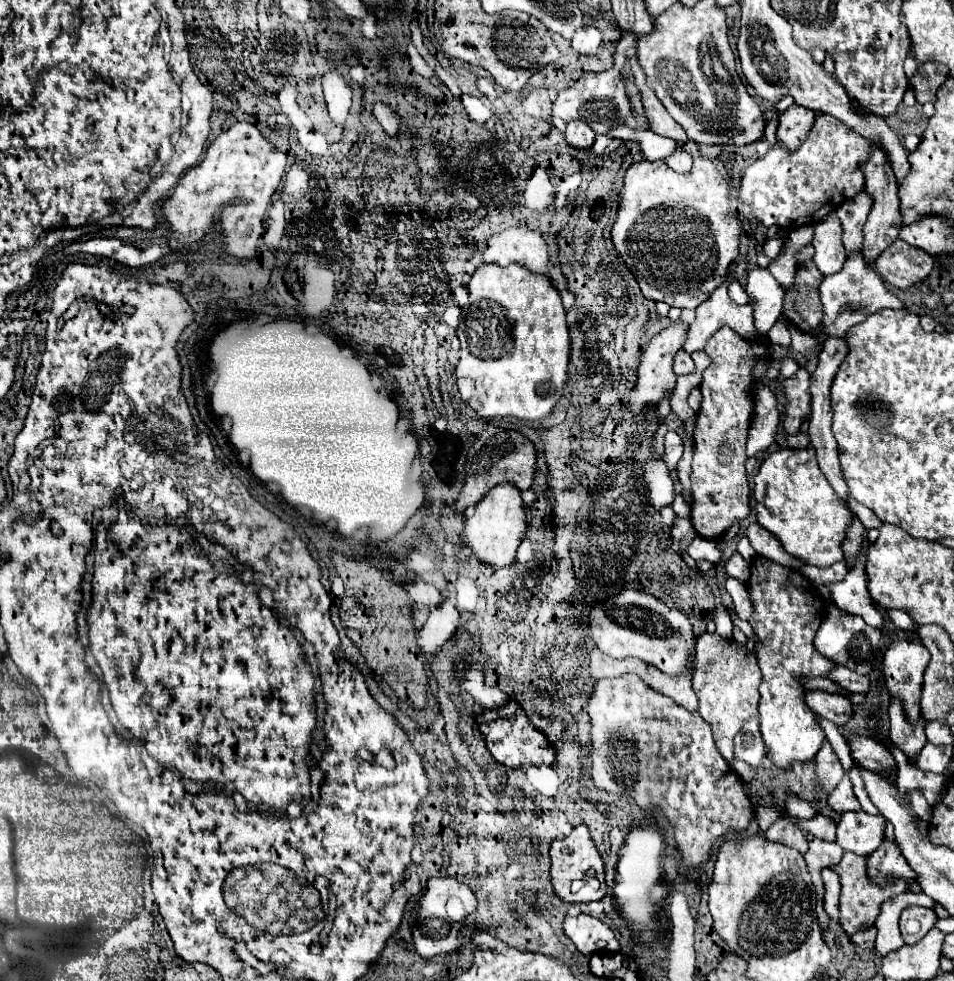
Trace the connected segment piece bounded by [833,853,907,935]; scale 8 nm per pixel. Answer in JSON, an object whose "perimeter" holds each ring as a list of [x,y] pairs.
{"perimeter":[[[845,853],[841,863],[833,867],[841,875],[841,897],[839,897],[839,911],[841,911],[841,927],[847,931],[847,935],[853,935],[861,929],[873,927],[877,915],[881,913],[881,903],[887,899],[895,899],[901,893],[907,891],[905,879],[893,879],[887,885],[877,885],[867,875],[867,857],[857,853]]]}

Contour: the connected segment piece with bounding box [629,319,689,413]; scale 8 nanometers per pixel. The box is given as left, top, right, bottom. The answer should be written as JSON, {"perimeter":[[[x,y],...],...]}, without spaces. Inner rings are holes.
{"perimeter":[[[677,319],[675,323],[671,323],[667,329],[663,329],[661,333],[657,333],[657,335],[649,341],[649,345],[647,345],[643,357],[641,357],[641,365],[639,365],[639,369],[637,369],[639,381],[637,381],[637,389],[631,393],[629,411],[641,413],[645,407],[655,407],[655,405],[661,401],[663,393],[675,385],[673,357],[675,357],[675,353],[685,345],[687,333],[689,333],[689,323]]]}

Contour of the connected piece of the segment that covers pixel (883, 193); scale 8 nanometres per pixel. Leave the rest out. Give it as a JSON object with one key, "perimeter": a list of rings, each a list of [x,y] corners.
{"perimeter":[[[873,149],[869,165],[865,165],[865,189],[873,195],[875,203],[873,203],[873,209],[867,217],[867,223],[863,227],[863,239],[865,239],[863,241],[863,255],[867,261],[873,263],[879,257],[879,253],[883,253],[897,239],[899,225],[901,225],[897,181],[895,181],[893,171],[889,169],[889,163],[885,161],[885,155],[881,153],[881,149]]]}

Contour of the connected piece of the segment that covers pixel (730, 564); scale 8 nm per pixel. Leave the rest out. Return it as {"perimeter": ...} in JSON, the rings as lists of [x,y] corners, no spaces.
{"perimeter":[[[735,551],[731,555],[731,559],[727,561],[727,565],[725,565],[725,571],[727,571],[729,577],[735,577],[735,579],[739,579],[739,581],[745,583],[747,577],[749,577],[749,567],[751,567],[751,563],[747,559],[743,559],[741,553]]]}

